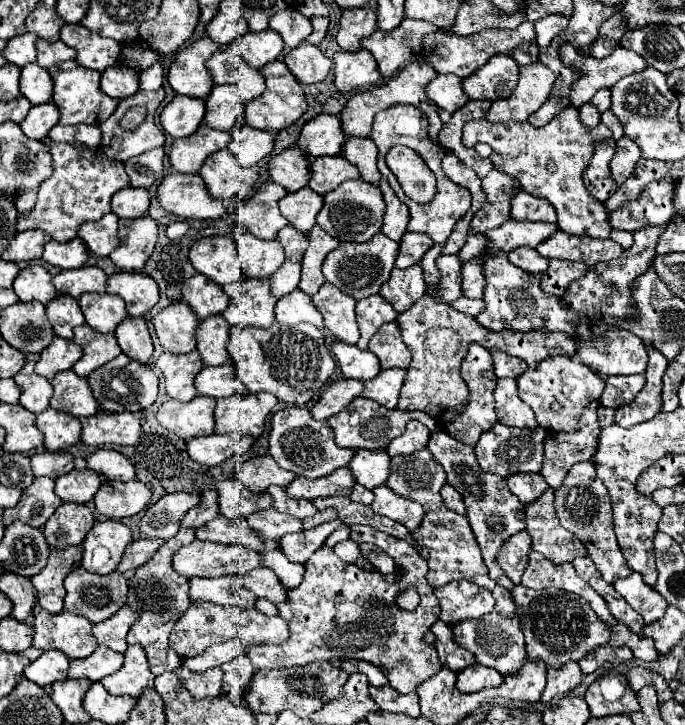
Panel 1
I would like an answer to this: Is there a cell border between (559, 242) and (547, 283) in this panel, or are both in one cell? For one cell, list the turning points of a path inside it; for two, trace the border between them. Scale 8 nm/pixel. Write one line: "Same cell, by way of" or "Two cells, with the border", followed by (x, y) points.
Two cells, with the border (549, 260), (561, 259), (568, 261), (577, 261), (586, 264), (589, 268)

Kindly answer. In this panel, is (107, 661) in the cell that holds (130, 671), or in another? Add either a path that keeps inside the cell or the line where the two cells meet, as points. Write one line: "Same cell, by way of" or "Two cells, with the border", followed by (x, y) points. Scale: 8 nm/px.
Two cells, with the border (100, 682), (104, 677), (107, 677), (108, 675), (115, 673), (118, 669), (120, 669), (120, 667), (122, 667), (123, 658), (125, 658), (125, 653)

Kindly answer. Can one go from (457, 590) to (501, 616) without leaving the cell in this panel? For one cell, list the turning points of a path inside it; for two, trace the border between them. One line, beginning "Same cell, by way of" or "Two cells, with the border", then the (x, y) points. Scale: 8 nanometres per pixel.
Two cells, with the border (451, 624), (467, 620), (478, 620), (480, 617), (491, 613), (495, 605), (492, 592)

